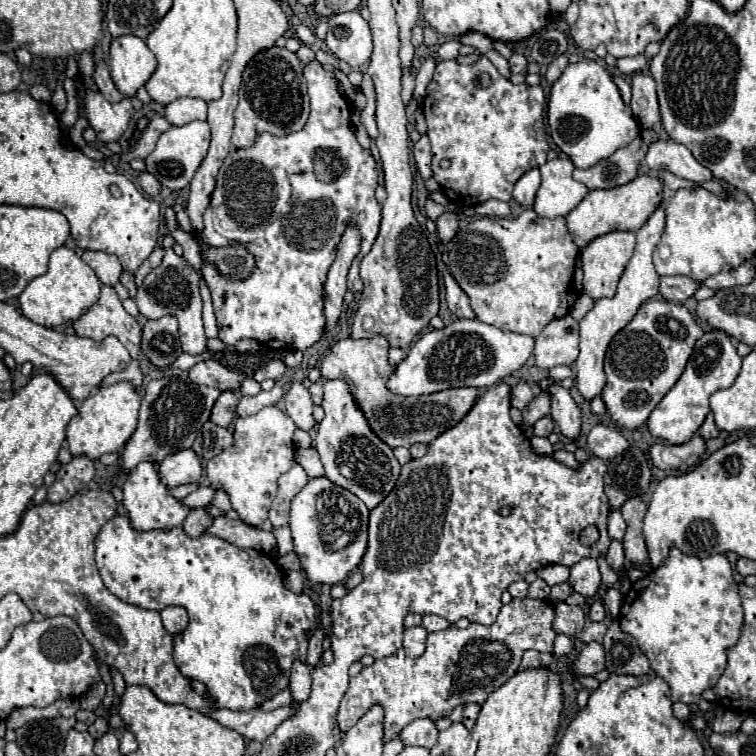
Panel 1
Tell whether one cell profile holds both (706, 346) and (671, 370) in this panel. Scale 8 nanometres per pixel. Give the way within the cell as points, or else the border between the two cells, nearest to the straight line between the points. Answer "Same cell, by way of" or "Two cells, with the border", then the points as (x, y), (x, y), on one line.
Two cells, with the border (647, 423), (654, 408), (674, 387), (674, 384), (678, 382), (680, 376), (684, 373), (696, 342), (705, 332)

